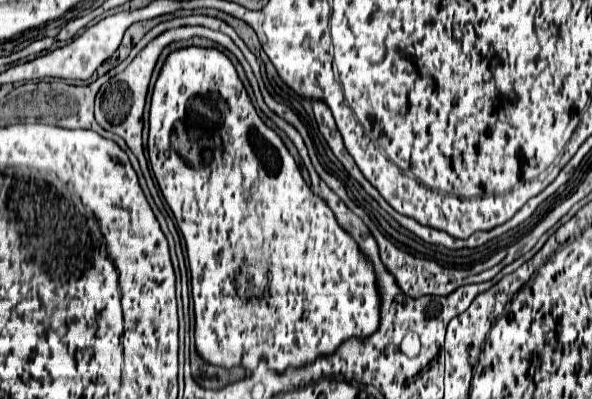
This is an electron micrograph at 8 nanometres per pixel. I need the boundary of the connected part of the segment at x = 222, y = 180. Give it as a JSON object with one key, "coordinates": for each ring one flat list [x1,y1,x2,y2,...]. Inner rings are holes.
{"coordinates":[[183,47,175,49,173,53,167,55,165,65,159,71,153,97,151,97,151,111,149,111,149,136,148,154,151,161,151,169,157,177,159,189,173,213,176,225,185,239,187,245,187,257,189,257,189,269,191,269,191,296,194,304,195,314,195,347,197,353,203,361,223,367,223,369,233,369,233,367,243,367,247,375,251,375,259,361,267,361,267,367,277,373,285,373,289,367,299,369,305,365,311,365,317,357,331,355,337,351,341,343,345,343,351,337,357,339,367,339,381,323,381,295,377,291,377,275,373,269,373,263,361,255,361,249,357,247,357,241,345,233,345,229,337,223,333,217,333,211,329,205,319,195,313,195,313,189,305,183,301,177,299,165,295,163,293,155,287,151,283,139,265,125,265,121,257,115,251,97,247,95,235,65,229,61,225,53,213,47],[243,271,243,289,241,293,235,291,235,279],[253,283,257,287,269,285,269,299,267,305,259,305,257,301,247,301,243,303,241,299,247,293,247,285]]}

